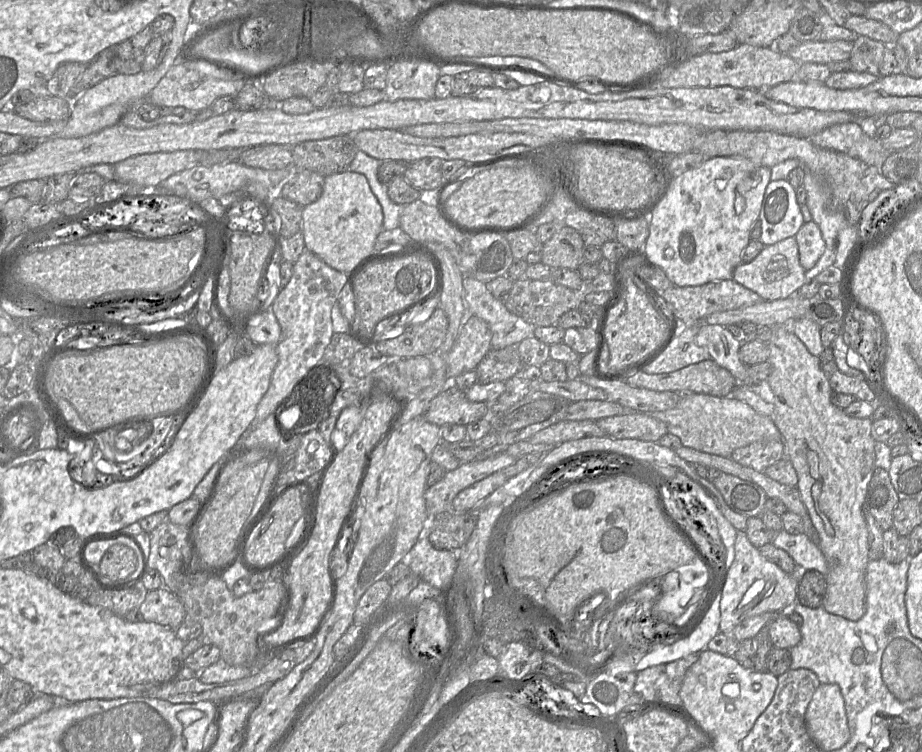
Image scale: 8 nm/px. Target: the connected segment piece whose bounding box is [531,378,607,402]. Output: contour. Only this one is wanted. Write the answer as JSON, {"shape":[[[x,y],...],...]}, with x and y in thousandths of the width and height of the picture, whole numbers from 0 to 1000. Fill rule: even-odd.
{"shape":[[[630,504],[614,505],[612,508],[576,508],[577,520],[588,520],[615,531],[617,535],[632,532],[657,532],[656,521],[650,516],[633,509]]]}

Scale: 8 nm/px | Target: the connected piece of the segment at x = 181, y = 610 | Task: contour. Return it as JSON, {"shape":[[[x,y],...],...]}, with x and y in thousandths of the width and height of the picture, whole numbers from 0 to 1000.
{"shape":[[[178,779],[161,786],[150,807],[155,826],[192,836],[202,813],[196,798]]]}

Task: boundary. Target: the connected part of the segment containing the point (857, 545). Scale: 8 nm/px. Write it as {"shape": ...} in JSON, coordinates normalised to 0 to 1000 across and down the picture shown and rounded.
{"shape":[[[835,434],[837,435],[837,447],[832,455],[834,465],[833,480],[836,485],[836,496],[832,501],[832,509],[839,528],[839,547],[837,557],[845,572],[850,593],[851,606],[859,616],[866,634],[864,649],[868,654],[869,665],[873,672],[875,681],[880,689],[881,698],[885,711],[885,721],[889,729],[898,751],[898,762],[896,770],[896,787],[892,798],[892,807],[900,816],[912,819],[919,824],[930,826],[938,815],[939,811],[939,757],[943,749],[943,706],[939,691],[937,689],[937,669],[941,653],[941,644],[945,638],[949,620],[949,585],[945,578],[945,556],[925,556],[919,553],[914,545],[905,540],[900,532],[902,517],[899,511],[898,501],[893,496],[888,485],[888,477],[882,473],[867,449],[854,434]]]}

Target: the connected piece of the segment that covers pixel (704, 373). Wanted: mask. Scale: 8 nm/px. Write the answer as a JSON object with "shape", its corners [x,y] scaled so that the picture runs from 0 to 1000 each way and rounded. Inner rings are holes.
{"shape":[[[772,477],[727,496],[702,497],[693,493],[680,503],[679,508],[683,513],[708,520],[766,524],[775,528],[792,527],[799,513],[794,497]]]}

